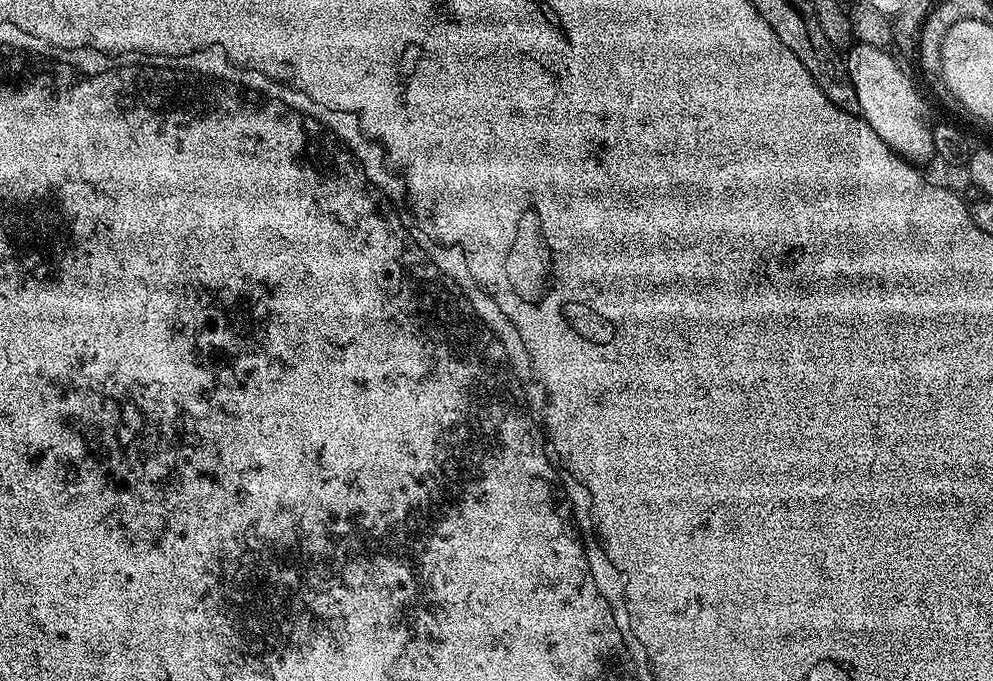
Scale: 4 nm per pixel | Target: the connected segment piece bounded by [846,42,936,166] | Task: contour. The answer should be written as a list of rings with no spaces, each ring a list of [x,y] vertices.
[[[856,42],[848,48],[848,73],[858,94],[859,115],[872,127],[874,134],[878,134],[878,138],[890,146],[890,150],[897,152],[910,164],[925,166],[936,156],[932,133],[934,124],[928,121],[928,112],[924,109],[919,90],[912,85],[911,78],[900,69],[895,58],[891,51],[869,44]]]

